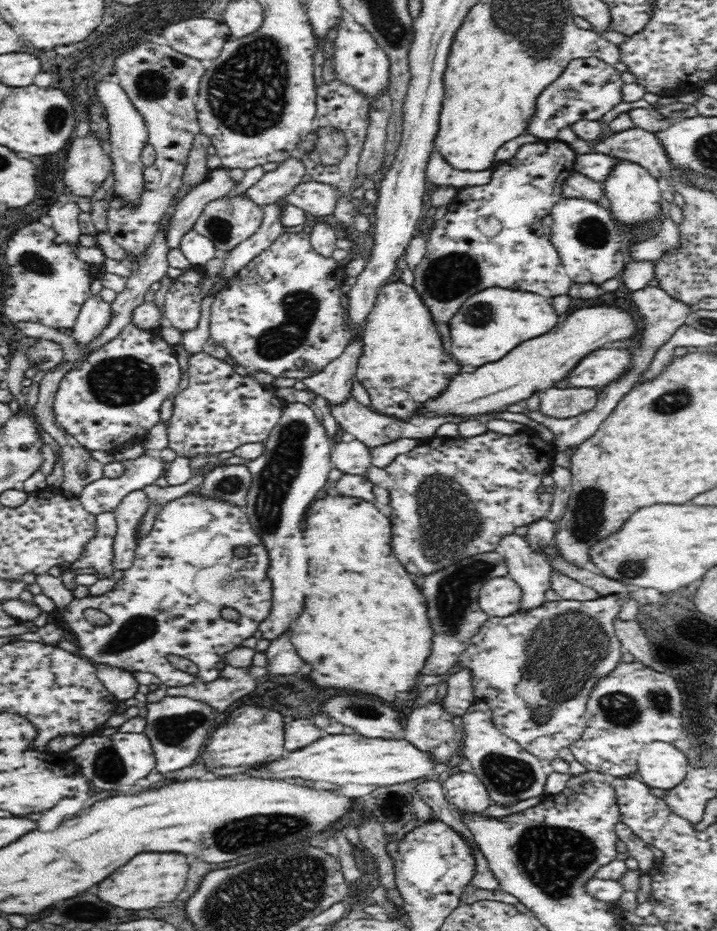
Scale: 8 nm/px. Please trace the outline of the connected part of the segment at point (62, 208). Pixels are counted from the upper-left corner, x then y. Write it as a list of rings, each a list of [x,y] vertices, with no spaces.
[[[67,199],[57,200],[48,210],[48,222],[58,234],[57,242],[64,244],[80,244],[80,222],[78,217],[81,210],[76,202]]]

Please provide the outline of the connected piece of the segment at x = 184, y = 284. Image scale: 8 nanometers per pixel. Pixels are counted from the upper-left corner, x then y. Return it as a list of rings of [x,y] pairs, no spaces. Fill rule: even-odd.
[[[192,265],[183,276],[174,280],[162,308],[167,326],[181,334],[198,328],[202,304],[200,289],[205,286],[205,280],[200,268]]]

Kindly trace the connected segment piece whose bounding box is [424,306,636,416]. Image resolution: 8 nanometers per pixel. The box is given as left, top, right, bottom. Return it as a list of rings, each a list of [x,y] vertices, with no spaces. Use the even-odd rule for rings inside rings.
[[[585,307],[566,317],[562,330],[550,331],[539,338],[520,344],[504,358],[479,366],[474,373],[461,373],[452,378],[444,394],[426,402],[426,411],[455,414],[484,414],[505,410],[507,404],[518,403],[532,392],[552,387],[554,380],[565,379],[567,372],[590,352],[613,346],[636,332],[636,323],[617,307]]]

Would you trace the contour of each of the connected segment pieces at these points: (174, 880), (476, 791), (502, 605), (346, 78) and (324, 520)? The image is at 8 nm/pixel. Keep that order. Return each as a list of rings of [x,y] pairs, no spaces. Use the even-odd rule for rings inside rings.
[[[140,852],[124,868],[118,868],[102,884],[98,884],[98,896],[104,902],[110,902],[128,910],[154,908],[158,902],[174,900],[184,884],[188,874],[188,858],[182,852]]]
[[[449,772],[442,783],[446,789],[446,797],[450,803],[454,803],[457,810],[482,813],[493,804],[486,785],[474,772]]]
[[[509,576],[493,578],[480,587],[478,604],[488,617],[502,618],[520,609],[522,594],[520,585]]]
[[[347,18],[339,24],[335,38],[335,54],[333,56],[336,67],[336,79],[346,85],[360,89],[369,103],[384,89],[388,89],[389,60],[388,55],[380,48],[375,38],[359,22]]]
[[[326,493],[310,503],[303,533],[304,538],[310,540],[308,562],[310,580],[314,584],[306,592],[306,612],[290,626],[290,632],[286,632],[304,662],[314,666],[312,678],[316,684],[326,688],[356,688],[376,694],[386,702],[397,700],[396,692],[415,687],[413,678],[419,675],[430,654],[432,636],[426,598],[414,588],[410,574],[404,572],[404,566],[390,548],[390,524],[390,517],[380,513],[374,502],[366,499]]]

